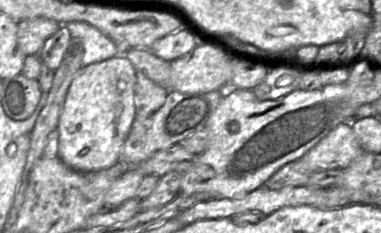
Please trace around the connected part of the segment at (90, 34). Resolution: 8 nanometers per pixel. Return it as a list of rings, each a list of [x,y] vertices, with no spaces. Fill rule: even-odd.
[[[69,22],[63,24],[67,27],[70,32],[71,37],[74,40],[79,40],[83,46],[83,57],[82,57],[82,66],[87,66],[92,63],[101,62],[120,54],[120,48],[117,44],[110,39],[108,36],[103,34],[94,26],[90,25],[87,22]]]

